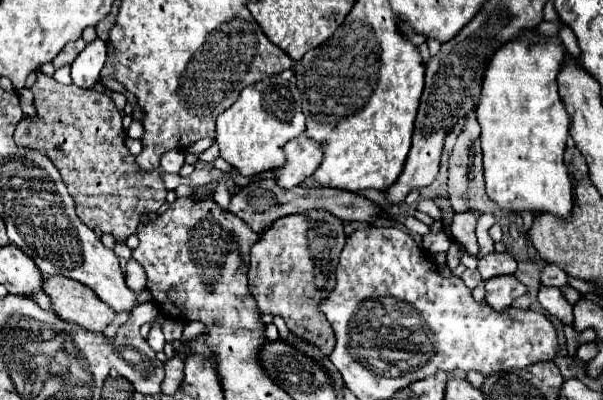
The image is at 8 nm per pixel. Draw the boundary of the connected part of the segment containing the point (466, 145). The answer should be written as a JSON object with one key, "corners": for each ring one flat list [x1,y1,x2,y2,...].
{"corners":[[475,111,467,113,465,129,455,141,455,147,449,157,449,177,447,177,447,193,449,203,455,213,469,211,467,205,467,171,469,171,470,146,480,137,481,128]]}

